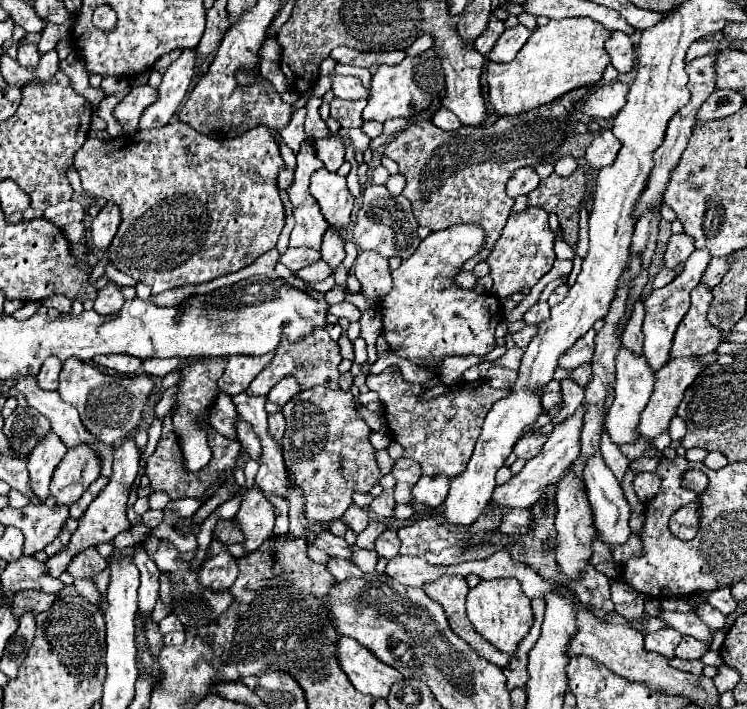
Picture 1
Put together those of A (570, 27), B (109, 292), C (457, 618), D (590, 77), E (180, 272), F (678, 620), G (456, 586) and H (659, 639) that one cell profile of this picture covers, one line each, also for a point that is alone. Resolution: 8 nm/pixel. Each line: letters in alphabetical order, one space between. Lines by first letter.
A D
B
C G
E
F
H

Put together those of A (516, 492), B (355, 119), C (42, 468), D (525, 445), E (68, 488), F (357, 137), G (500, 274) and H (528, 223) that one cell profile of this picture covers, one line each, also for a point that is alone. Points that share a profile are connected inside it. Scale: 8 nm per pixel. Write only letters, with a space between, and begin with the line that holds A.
A
B
C
D
E
F
G H

